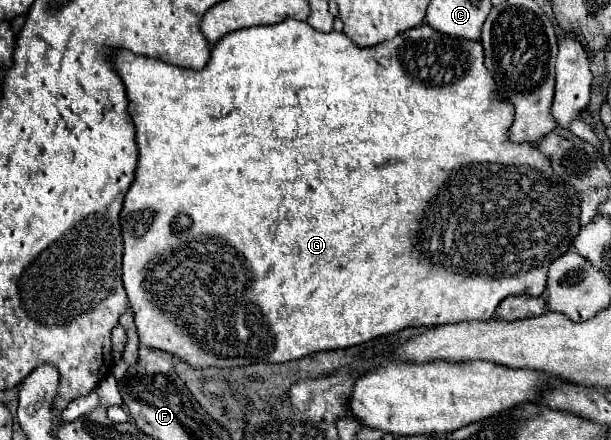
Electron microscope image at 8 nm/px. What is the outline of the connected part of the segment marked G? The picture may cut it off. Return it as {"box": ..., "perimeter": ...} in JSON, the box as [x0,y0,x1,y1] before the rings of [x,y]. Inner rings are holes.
{"box":[110,18,580,368],"perimeter":[[[288,18],[288,20],[272,24],[272,26],[252,26],[252,28],[236,30],[236,32],[224,36],[214,46],[212,58],[210,58],[208,66],[202,70],[172,66],[166,62],[158,62],[156,58],[136,56],[128,50],[114,50],[110,56],[110,62],[114,64],[114,70],[118,72],[118,76],[122,78],[122,82],[126,86],[128,114],[132,116],[132,122],[136,128],[136,146],[138,146],[136,178],[124,198],[124,208],[120,212],[120,226],[122,226],[122,240],[124,240],[122,280],[124,280],[124,290],[128,294],[130,308],[134,310],[136,334],[140,338],[140,346],[170,352],[194,368],[210,368],[210,366],[236,368],[236,366],[248,366],[248,364],[256,364],[256,362],[282,364],[282,362],[290,362],[290,360],[300,360],[304,356],[310,356],[310,354],[316,354],[322,350],[340,350],[340,348],[364,344],[378,336],[388,336],[388,334],[400,332],[404,328],[490,320],[494,316],[496,306],[508,296],[522,296],[522,294],[540,296],[546,288],[548,266],[570,248],[570,244],[574,242],[574,238],[580,232],[580,226],[578,226],[580,200],[574,196],[574,190],[568,184],[562,184],[556,180],[556,176],[550,172],[550,162],[546,162],[546,158],[538,150],[534,150],[532,144],[508,144],[506,132],[510,128],[510,122],[514,120],[514,106],[510,102],[496,98],[494,80],[490,80],[490,72],[486,72],[480,42],[448,38],[448,56],[446,56],[446,36],[442,36],[442,34],[430,30],[430,26],[422,24],[418,28],[400,32],[394,40],[386,40],[372,48],[358,48],[346,34],[338,34],[338,32],[324,34],[324,32],[310,28],[306,22]]]}

